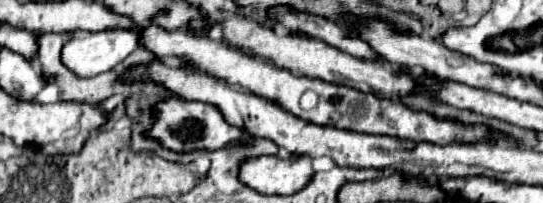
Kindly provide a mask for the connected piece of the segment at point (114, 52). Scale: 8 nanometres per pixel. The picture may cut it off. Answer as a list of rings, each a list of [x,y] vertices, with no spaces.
[[[107,30],[107,32],[95,32],[95,34],[87,34],[83,38],[77,36],[69,36],[69,40],[63,44],[61,48],[61,62],[63,66],[67,66],[73,74],[81,76],[81,78],[91,78],[97,76],[101,72],[109,72],[113,70],[117,64],[121,64],[135,48],[137,48],[137,30],[131,32],[123,32],[123,30]]]

